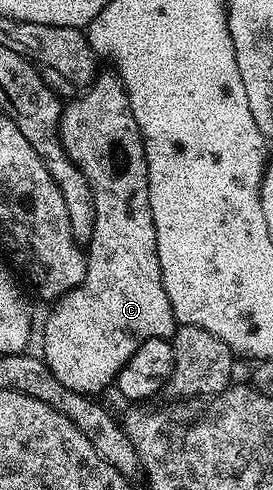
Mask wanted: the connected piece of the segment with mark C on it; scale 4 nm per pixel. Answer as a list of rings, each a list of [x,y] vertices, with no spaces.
[[[114,74],[96,75],[93,83],[86,89],[84,96],[76,95],[63,109],[61,118],[59,119],[59,137],[65,146],[65,154],[69,154],[71,161],[78,166],[81,174],[85,174],[85,178],[89,182],[89,186],[93,190],[93,206],[97,206],[97,222],[93,222],[93,234],[91,235],[91,243],[86,245],[85,255],[87,257],[87,269],[85,270],[85,278],[79,283],[72,292],[66,292],[58,300],[54,301],[51,313],[47,316],[47,321],[43,324],[43,352],[41,351],[41,359],[49,366],[49,370],[57,378],[57,382],[61,382],[61,386],[69,386],[69,390],[74,392],[82,392],[84,394],[99,394],[102,388],[111,388],[115,383],[115,377],[119,371],[125,366],[125,362],[129,362],[129,358],[133,354],[133,350],[137,350],[137,346],[141,346],[141,342],[145,342],[149,338],[157,338],[158,336],[170,338],[175,335],[177,321],[173,314],[173,306],[169,302],[169,294],[165,294],[165,286],[161,278],[161,266],[157,258],[157,238],[153,230],[153,214],[149,210],[149,182],[147,181],[147,155],[143,149],[143,135],[137,126],[137,122],[133,118],[133,110],[129,106],[129,98],[127,91],[123,89],[123,83],[118,76]]]

